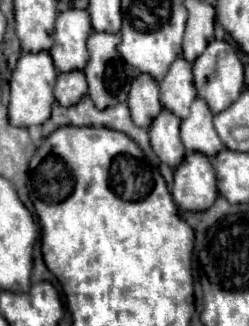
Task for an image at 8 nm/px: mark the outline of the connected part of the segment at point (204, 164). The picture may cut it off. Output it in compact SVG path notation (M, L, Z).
M200 152L186 154L180 168L174 172L172 198L180 210L208 210L216 200L216 174L208 158Z

